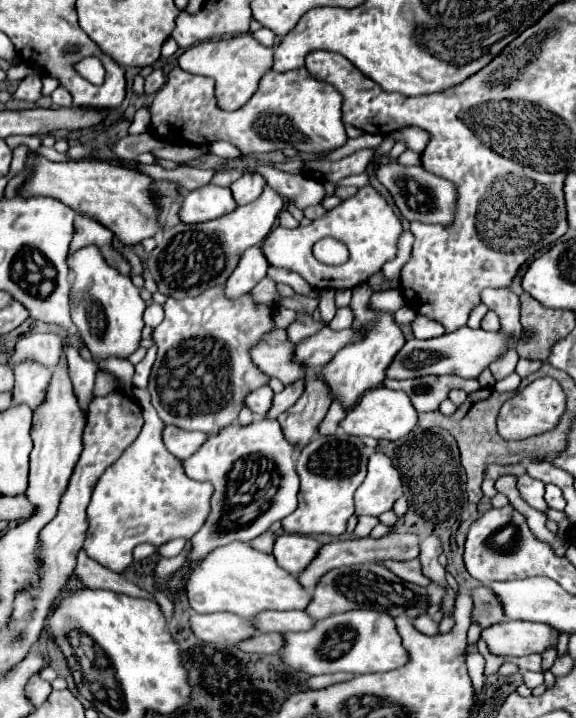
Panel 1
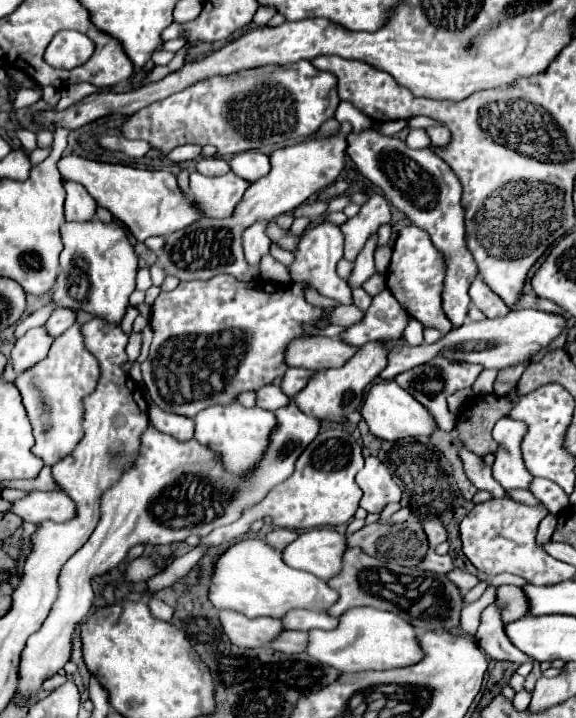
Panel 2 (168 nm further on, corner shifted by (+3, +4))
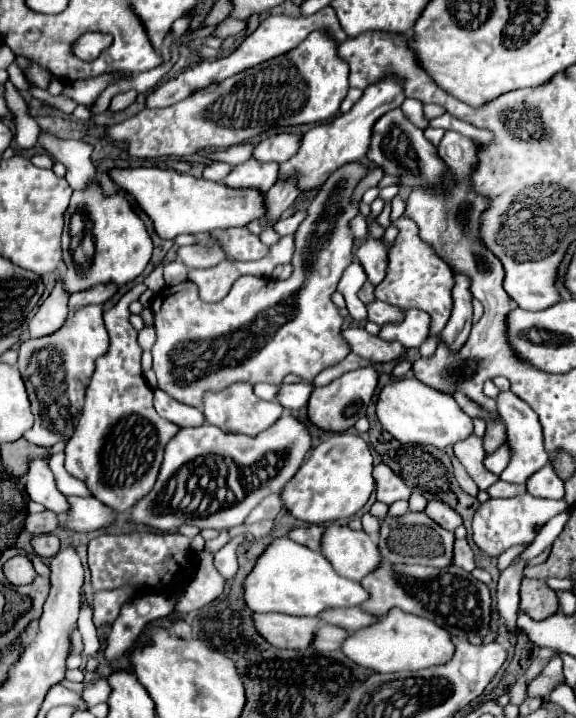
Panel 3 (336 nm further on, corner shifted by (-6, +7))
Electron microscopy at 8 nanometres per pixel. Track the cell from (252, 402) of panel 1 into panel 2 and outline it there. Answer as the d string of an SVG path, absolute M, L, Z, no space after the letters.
M263 386L261 390L257 390L257 406L265 408L265 410L279 410L281 406L287 406L291 402L289 396L283 394L281 386Z

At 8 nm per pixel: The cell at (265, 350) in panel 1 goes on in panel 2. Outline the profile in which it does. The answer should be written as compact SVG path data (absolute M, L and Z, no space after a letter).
M311 336L299 338L289 344L285 362L289 366L303 366L309 370L323 370L323 368L339 368L353 352L359 348L349 346L341 338L327 338L327 336Z

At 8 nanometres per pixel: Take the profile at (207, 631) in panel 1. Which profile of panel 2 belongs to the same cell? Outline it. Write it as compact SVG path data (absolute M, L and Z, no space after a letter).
M221 610L219 620L229 640L235 646L243 646L243 648L267 646L273 642L273 638L277 638L277 634L285 630L281 620L275 620L275 618L253 618L251 620L233 610Z

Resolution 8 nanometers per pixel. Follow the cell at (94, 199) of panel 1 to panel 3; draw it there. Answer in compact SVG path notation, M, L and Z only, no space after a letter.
M110 169L112 181L120 191L132 195L138 207L152 219L160 239L174 239L180 233L206 233L228 227L244 227L264 215L264 195L254 189L230 189L222 183L196 179L172 169Z

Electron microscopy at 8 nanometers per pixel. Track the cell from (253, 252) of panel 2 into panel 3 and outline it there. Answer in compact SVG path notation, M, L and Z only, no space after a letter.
M282 179L276 181L276 185L266 193L266 213L264 213L264 221L276 221L280 219L280 215L296 201L298 197L298 187L294 187L294 179Z

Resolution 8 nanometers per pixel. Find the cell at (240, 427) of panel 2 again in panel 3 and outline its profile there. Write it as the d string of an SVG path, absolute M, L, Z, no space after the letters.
M234 383L220 393L206 395L204 399L204 417L210 425L216 425L226 433L244 433L248 437L256 437L260 431L264 431L274 421L278 421L282 413L284 413L284 407L280 403L258 399L250 383Z

